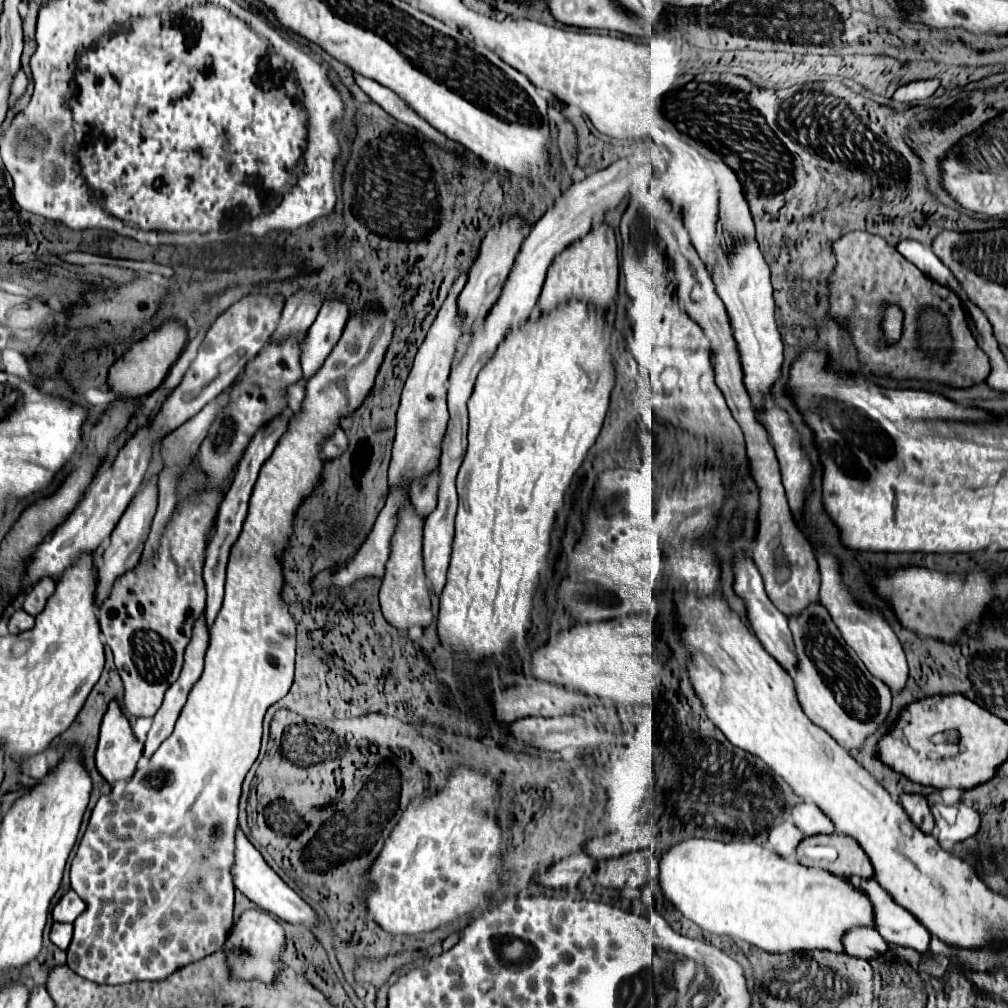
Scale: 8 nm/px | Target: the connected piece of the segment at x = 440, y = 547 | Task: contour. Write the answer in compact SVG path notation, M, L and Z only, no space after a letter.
M450 452L442 454L442 492L438 498L438 510L434 510L434 514L430 514L430 518L426 518L424 524L424 540L422 540L422 558L424 558L424 574L426 580L430 582L430 590L440 596L442 588L446 584L446 572L448 572L448 564L450 564L450 554L452 554L452 538L454 538L454 516L456 516L456 508L458 508L458 494L456 494L456 474L458 468L462 464L462 456L460 458L452 458Z

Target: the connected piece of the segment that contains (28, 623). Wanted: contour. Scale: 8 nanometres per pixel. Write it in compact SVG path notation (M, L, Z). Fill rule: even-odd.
M18 608L18 610L10 616L10 620L8 620L8 630L10 630L12 634L26 632L26 630L30 630L32 626L34 626L34 618L32 618L30 614L26 614L22 608Z

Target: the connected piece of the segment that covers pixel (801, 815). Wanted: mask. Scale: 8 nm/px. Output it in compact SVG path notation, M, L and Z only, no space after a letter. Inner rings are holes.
M802 802L796 804L790 812L792 822L802 830L802 836L814 836L814 834L832 834L834 826L830 822L830 818L826 818L822 814L822 810L818 810L818 806Z

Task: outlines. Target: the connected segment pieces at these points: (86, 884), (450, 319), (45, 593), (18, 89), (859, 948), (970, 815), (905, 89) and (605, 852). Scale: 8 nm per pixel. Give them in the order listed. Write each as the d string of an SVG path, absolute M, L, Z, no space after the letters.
M368 310L368 312L348 320L344 334L342 334L338 346L334 348L334 354L330 354L330 358L326 360L326 366L322 366L322 370L318 370L318 374L314 374L314 378L310 378L310 382L306 382L306 400L302 404L302 412L294 414L294 422L290 422L290 434L286 434L286 438L282 438L282 442L278 442L278 450L274 450L274 454L264 462L260 476L258 476L258 482L254 486L252 498L250 498L250 510L248 510L248 516L244 522L244 530L238 536L236 544L232 546L230 562L228 562L228 576L226 576L226 596L222 602L222 610L218 612L218 618L214 622L214 630L210 630L210 646L206 652L204 674L196 682L196 686L190 690L188 702L182 708L182 714L176 722L174 732L162 742L162 746L150 758L148 768L144 772L136 772L134 778L130 778L130 782L122 784L122 788L112 790L108 796L102 796L98 800L96 808L92 810L88 828L80 840L78 852L76 852L76 856L72 860L72 868L70 868L72 890L86 902L86 910L74 922L74 938L72 938L72 944L68 948L68 968L74 970L82 978L88 978L96 984L126 984L126 982L142 982L142 980L160 982L160 980L166 980L168 976L172 976L176 970L184 968L186 964L198 962L198 960L202 960L202 958L224 948L224 942L226 942L226 938L234 926L234 876L232 876L232 866L234 866L234 836L238 830L238 804L240 804L240 794L242 794L242 782L244 782L246 772L250 770L250 766L258 758L260 740L262 740L262 720L264 720L266 710L270 708L270 704L278 702L282 696L288 694L292 680L294 680L296 626L294 626L294 620L290 618L286 604L282 602L282 596L280 596L280 592L282 592L282 568L280 568L280 562L276 556L286 546L286 542L292 534L292 516L294 516L298 504L318 482L318 476L322 470L320 442L334 430L334 426L338 424L338 420L342 416L356 410L362 404L362 400L368 396L368 392L374 384L374 376L376 376L380 362L384 358L384 352L388 348L390 336L392 336L392 318L388 314L384 314L382 310Z
M462 274L442 310L438 312L438 318L434 320L424 344L420 346L414 366L410 370L410 376L404 384L402 390L402 402L398 408L398 422L396 422L396 440L394 440L394 450L392 450L392 462L390 462L390 472L388 472L388 482L390 486L398 486L398 482L410 484L434 458L438 458L438 448L442 442L442 436L446 432L448 424L448 410L446 410L446 382L450 374L450 364L454 360L456 344L460 338L458 330L458 310L456 310L456 298L462 292L466 284L466 274Z
M44 578L42 582L38 582L36 588L32 588L32 590L26 592L22 608L26 612L30 612L32 616L36 616L46 606L46 600L48 600L48 596L52 596L52 590L56 590L56 580L52 580L52 578L46 580Z
M20 70L20 72L14 76L14 82L12 82L12 94L10 94L10 104L8 104L8 106L14 106L14 102L18 100L18 96L24 94L26 86L28 86L28 78L26 78L26 74Z
M866 926L860 928L852 928L842 936L842 948L848 956L856 956L856 958L874 958L880 956L884 952L890 950L890 944L884 942L884 938Z
M930 804L932 808L932 814L934 814L934 820L936 820L936 828L938 828L938 840L944 842L944 840L950 840L950 842L964 842L966 838L972 838L978 828L980 828L980 816L974 808L966 806L966 804L956 804L958 808L958 818L956 818L956 824L948 824L940 812L938 812L938 806L936 804Z
M922 80L922 82L912 82L908 86L902 86L896 90L894 100L900 104L908 104L908 106L920 106L926 100L930 100L934 96L934 92L938 90L940 82L938 80Z
M608 834L602 838L594 838L584 846L584 852L594 858L616 858L628 852L622 838L618 834Z

